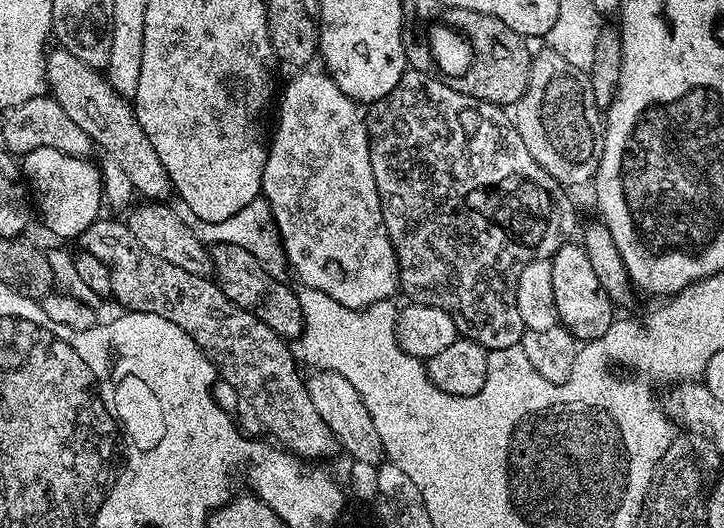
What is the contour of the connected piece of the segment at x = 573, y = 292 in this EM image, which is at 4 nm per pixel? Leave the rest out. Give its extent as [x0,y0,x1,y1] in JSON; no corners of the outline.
[550,242,614,342]

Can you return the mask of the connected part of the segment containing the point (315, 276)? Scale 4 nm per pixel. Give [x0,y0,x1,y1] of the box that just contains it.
[262,70,400,308]

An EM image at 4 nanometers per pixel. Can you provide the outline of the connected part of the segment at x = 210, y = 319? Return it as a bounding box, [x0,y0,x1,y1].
[82,219,341,458]

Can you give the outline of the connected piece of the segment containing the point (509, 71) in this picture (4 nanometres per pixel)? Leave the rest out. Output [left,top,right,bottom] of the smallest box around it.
[451,11,533,106]

